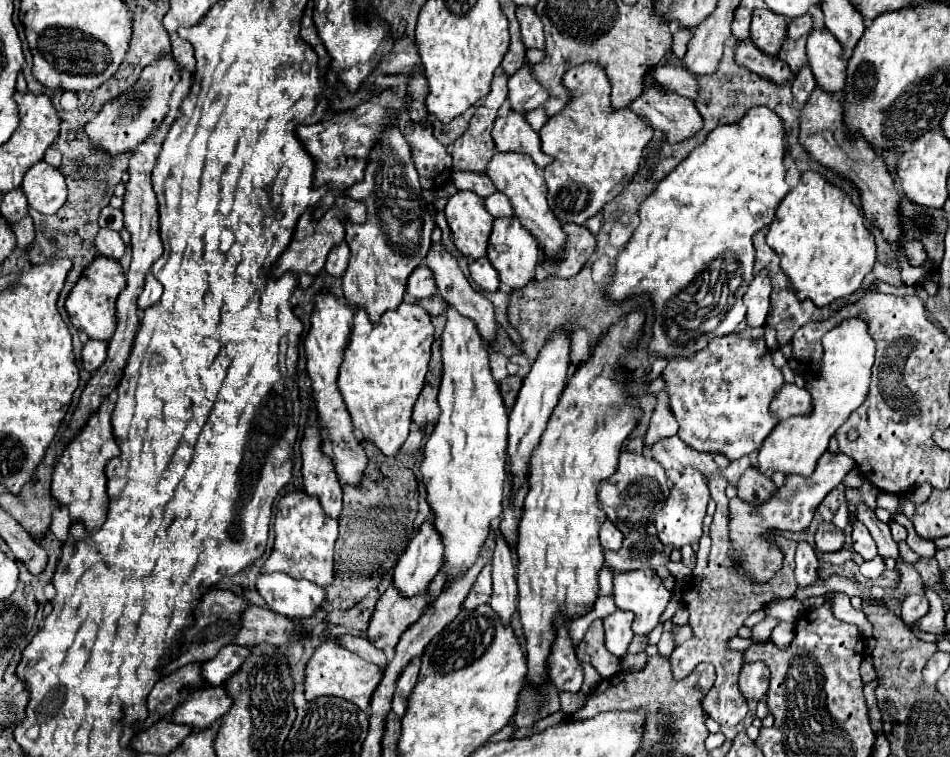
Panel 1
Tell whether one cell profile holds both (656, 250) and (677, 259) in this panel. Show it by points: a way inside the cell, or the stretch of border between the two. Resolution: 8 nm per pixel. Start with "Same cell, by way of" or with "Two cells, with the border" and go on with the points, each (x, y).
Same cell, by way of (668, 252)

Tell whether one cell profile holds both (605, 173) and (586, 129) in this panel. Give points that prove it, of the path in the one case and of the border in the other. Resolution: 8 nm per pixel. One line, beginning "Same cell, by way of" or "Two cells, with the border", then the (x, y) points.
Same cell, by way of (611, 151), (593, 148)

